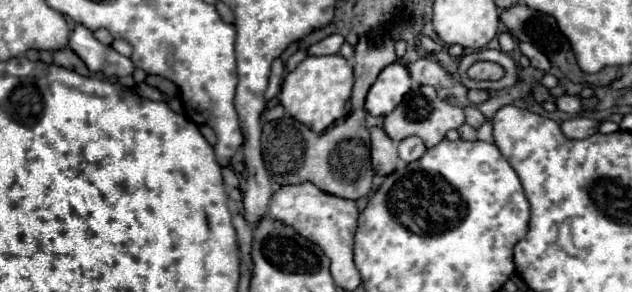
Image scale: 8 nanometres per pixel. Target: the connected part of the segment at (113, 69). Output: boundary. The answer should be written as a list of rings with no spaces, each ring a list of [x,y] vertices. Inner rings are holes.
[[[76,25],[76,29],[70,35],[70,49],[86,63],[86,67],[92,73],[104,73],[110,75],[132,75],[134,65],[128,57],[116,53],[110,45],[102,45],[98,39],[94,39],[92,31],[84,25]]]

